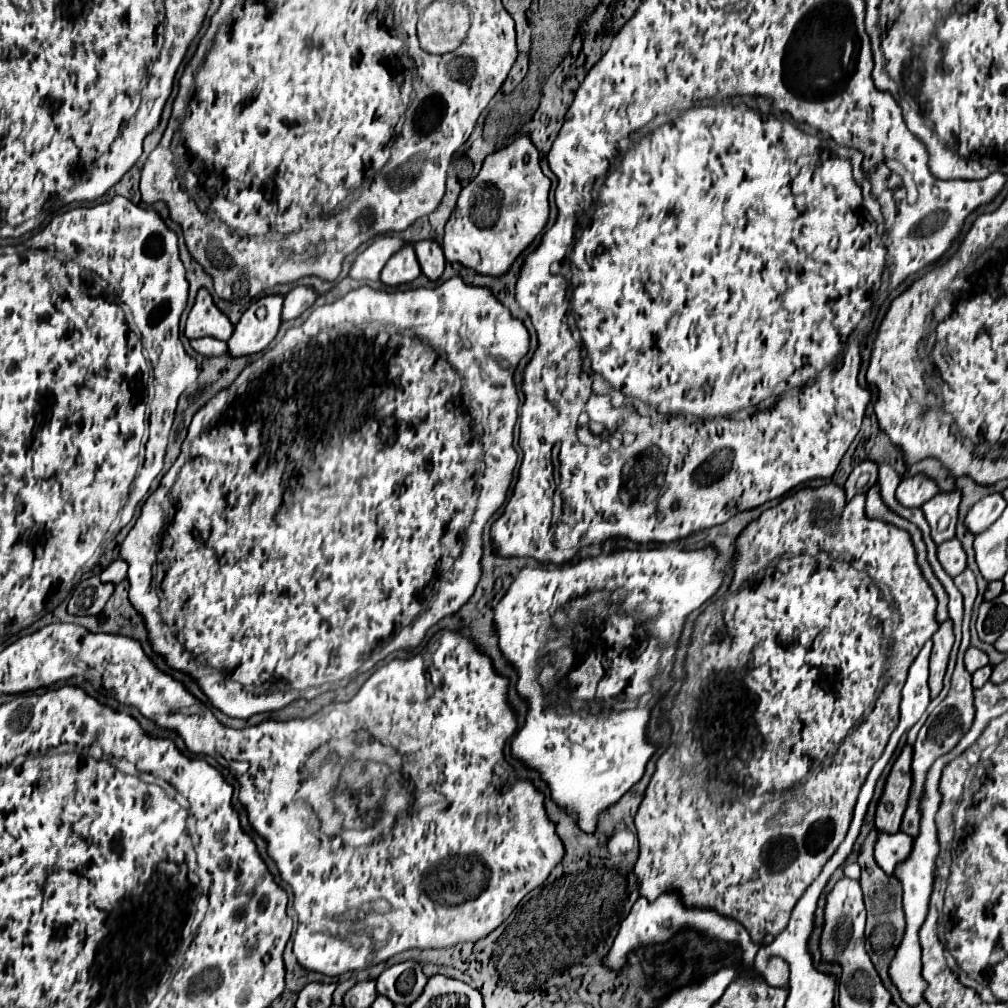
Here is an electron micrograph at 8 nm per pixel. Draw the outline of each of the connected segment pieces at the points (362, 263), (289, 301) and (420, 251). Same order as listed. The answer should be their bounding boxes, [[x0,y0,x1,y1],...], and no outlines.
[[349,236,405,280],[283,286,317,320],[415,240,445,280]]

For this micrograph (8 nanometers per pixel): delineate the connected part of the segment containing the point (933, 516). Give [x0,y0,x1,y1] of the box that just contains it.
[923,492,961,544]

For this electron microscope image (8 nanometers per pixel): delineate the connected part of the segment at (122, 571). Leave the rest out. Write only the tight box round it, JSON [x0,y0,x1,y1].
[99,558,127,584]

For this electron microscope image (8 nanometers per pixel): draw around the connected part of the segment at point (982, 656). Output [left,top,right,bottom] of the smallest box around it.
[965,646,989,674]

